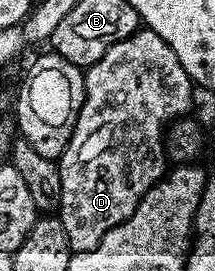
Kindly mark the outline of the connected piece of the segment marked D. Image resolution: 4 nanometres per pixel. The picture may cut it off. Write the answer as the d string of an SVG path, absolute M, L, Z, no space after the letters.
M140 29L134 31L129 37L125 37L121 41L117 41L117 45L113 45L105 53L105 57L101 57L101 61L94 63L92 67L86 68L85 78L83 81L83 104L79 110L77 117L77 125L71 134L69 145L63 154L57 160L59 176L61 177L61 185L57 189L59 195L59 208L57 214L59 220L65 225L65 237L69 241L72 252L88 251L93 249L101 241L101 237L105 237L105 233L109 233L109 229L113 229L117 225L121 225L121 221L125 221L133 213L133 209L137 207L143 194L159 182L165 174L165 152L163 150L163 137L165 128L172 121L186 116L187 111L191 107L191 91L193 92L193 84L189 73L185 73L185 69L181 69L181 61L177 61L177 53L173 53L173 49L169 49L169 45L165 45L165 41L161 41L161 37L157 37L157 33Z

